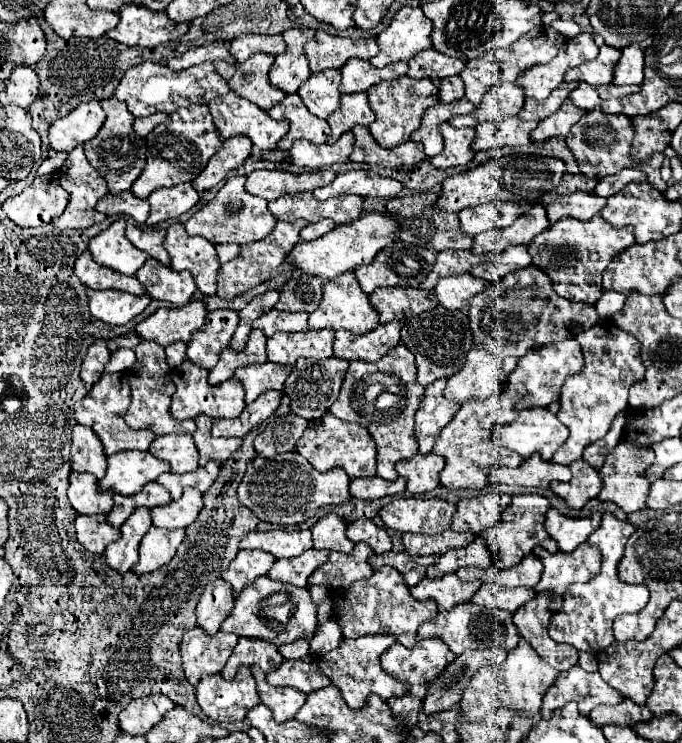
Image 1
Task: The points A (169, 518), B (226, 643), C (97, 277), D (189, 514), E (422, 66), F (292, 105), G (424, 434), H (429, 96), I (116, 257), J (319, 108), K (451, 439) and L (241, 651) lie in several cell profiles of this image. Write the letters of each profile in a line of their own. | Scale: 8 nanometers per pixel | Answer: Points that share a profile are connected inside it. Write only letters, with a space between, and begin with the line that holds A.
A D
B
C
E
F
G
H
I
J
K
L

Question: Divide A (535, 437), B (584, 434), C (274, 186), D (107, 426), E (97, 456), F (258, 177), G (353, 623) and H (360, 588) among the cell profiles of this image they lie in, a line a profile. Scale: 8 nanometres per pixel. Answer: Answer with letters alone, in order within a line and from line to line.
A
B
C F
D
E
G H

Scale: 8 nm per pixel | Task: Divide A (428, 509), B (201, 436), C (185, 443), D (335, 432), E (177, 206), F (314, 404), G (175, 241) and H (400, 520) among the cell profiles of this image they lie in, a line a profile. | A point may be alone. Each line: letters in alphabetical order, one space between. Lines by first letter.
A H
B
C
D
E
F
G

